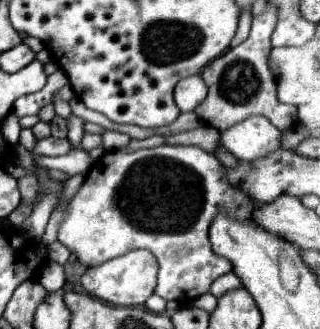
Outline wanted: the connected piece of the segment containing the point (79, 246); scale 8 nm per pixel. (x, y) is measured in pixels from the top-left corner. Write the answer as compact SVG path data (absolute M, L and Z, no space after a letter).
M162 144L136 152L112 150L102 156L100 164L96 162L90 168L84 184L70 200L64 200L62 190L62 182L40 182L40 192L34 198L34 204L38 204L48 192L56 192L56 206L66 206L64 220L58 228L58 240L68 246L84 266L102 264L116 256L128 254L134 248L148 248L160 264L156 294L164 300L194 300L206 294L218 276L224 276L232 270L232 264L226 258L220 258L212 252L208 242L208 226L220 208L232 210L242 220L252 210L252 204L246 204L246 196L228 184L222 162L214 154L208 154L196 146Z

